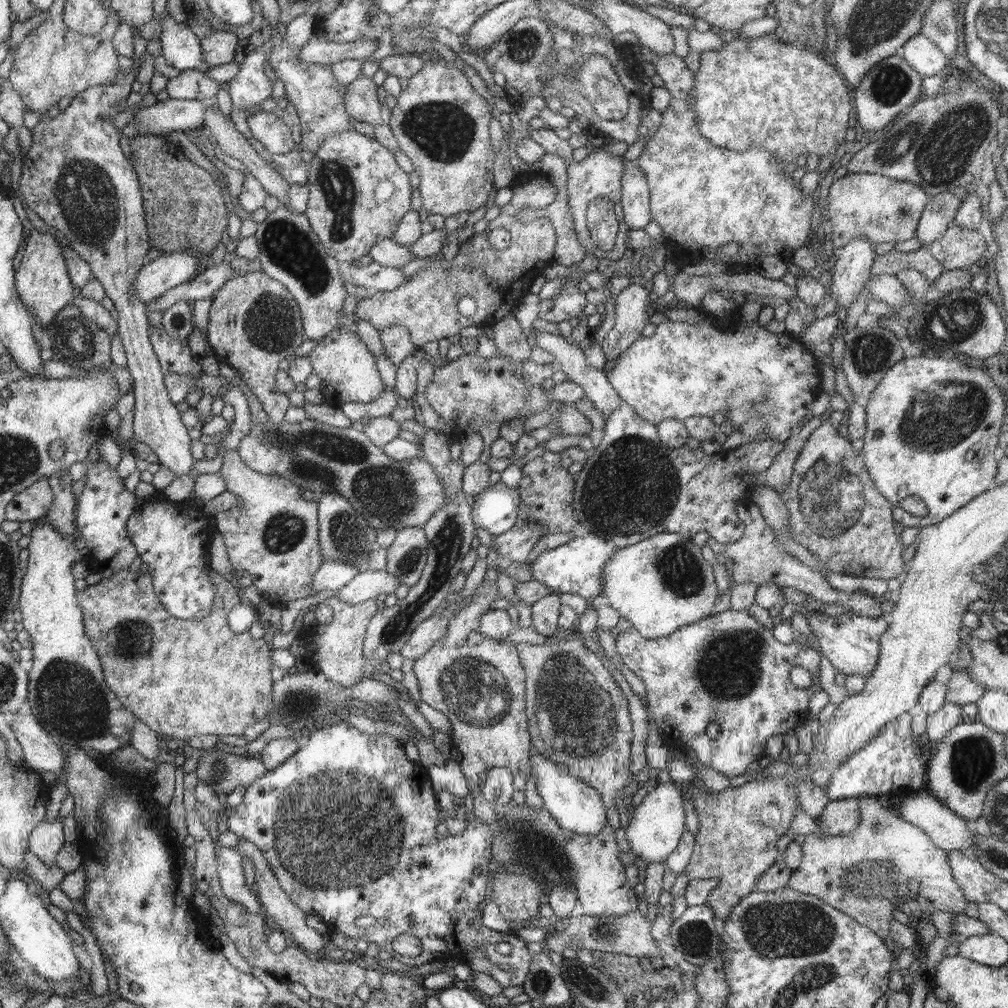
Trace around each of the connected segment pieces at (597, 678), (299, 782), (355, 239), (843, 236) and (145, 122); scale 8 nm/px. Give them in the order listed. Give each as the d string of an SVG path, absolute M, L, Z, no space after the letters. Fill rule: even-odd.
M570 636L560 640L547 637L544 644L519 643L518 651L524 668L528 668L528 720L532 720L531 744L554 764L568 768L568 772L596 788L612 812L612 824L621 827L618 812L611 803L630 783L630 764L633 752L633 724L627 694L616 684L607 665L594 652L590 652L582 638Z
M350 722L342 723L339 725L330 726L323 729L313 729L313 733L310 737L310 740L308 744L306 744L303 748L300 748L291 758L288 758L288 761L281 764L281 766L278 766L275 770L268 771L265 776L262 776L262 778L258 778L250 787L246 788L246 794L244 794L243 800L236 806L236 808L229 808L229 810L226 813L226 818L228 820L228 831L234 832L234 834L240 836L242 839L249 840L250 842L253 842L256 844L256 846L262 850L263 857L267 860L267 863L269 864L269 867L274 871L274 874L276 876L276 879L280 882L280 887L284 892L286 892L286 895L290 898L290 900L296 905L300 907L300 910L303 910L306 914L316 914L321 920L323 920L328 926L330 927L331 932L333 931L339 931L342 932L342 934L346 934L346 936L350 936L350 938L353 938L354 940L366 940L368 944L378 944L381 949L386 950L388 954L392 958L395 958L396 960L400 960L400 962L403 962L404 964L410 964L410 966L413 966L414 968L418 967L419 965L431 963L435 958L440 957L454 957L459 960L460 963L472 965L474 959L474 952L479 950L483 950L486 952L485 957L487 960L489 960L491 964L491 968L489 969L489 975L498 982L498 984L504 989L508 988L508 986L520 986L523 984L523 982L527 979L527 975L530 974L531 970L531 962L533 957L530 955L530 952L528 951L527 943L522 940L522 938L518 938L514 933L511 933L509 931L506 932L498 932L497 930L492 930L491 928L488 928L487 926L484 926L482 924L482 917L483 917L483 910L480 909L480 902L484 900L484 896L486 896L486 892L488 892L488 886L490 886L490 840L492 840L492 827L488 824L484 824L483 821L480 821L478 819L475 819L474 821L470 822L464 830L464 832L457 836L452 836L452 838L448 838L448 840L444 840L444 838L438 838L436 836L436 822L438 822L438 802L436 802L436 796L437 794L434 794L434 790L432 790L432 786L430 786L430 778L428 778L428 774L426 774L426 768L424 768L424 774L422 774L422 766L418 766L417 764L414 764L412 760L408 760L406 758L406 754L404 754L404 748L402 748L402 744L398 742L398 740L394 740L394 738L390 738L389 735L386 733L380 733L378 735L366 735L366 733L362 733L362 731L359 731L352 725ZM474 868L480 868L479 874L474 874ZM359 916L373 916L374 918L386 918L386 922L382 925L380 923L377 923L375 925L370 925L370 927L366 929L362 929L362 927L357 927L354 925L354 920L358 918ZM400 934L413 934L416 936L416 938L419 938L422 942L422 952L420 955L416 957L408 957L404 955L400 955L392 949L392 940L396 938L396 936L400 936ZM499 942L507 942L508 944L512 945L512 952L509 955L502 955L496 951L496 945ZM500 964L510 964L510 966L514 966L514 971L506 971L502 970L500 968Z
M345 130L329 136L319 146L309 163L308 171L309 199L303 212L308 218L312 230L319 236L328 254L338 262L351 264L364 255L368 255L376 243L391 239L403 216L410 210L410 176L396 164L392 151L378 140L366 137L353 130Z
M848 172L843 177L834 180L827 196L828 218L831 224L828 230L830 240L834 247L846 246L856 238L865 238L874 247L882 242L897 243L910 240L915 236L917 224L930 197L921 186L911 182L867 172L858 174Z
M169 98L135 114L141 134L164 136L174 131L203 129L206 102Z

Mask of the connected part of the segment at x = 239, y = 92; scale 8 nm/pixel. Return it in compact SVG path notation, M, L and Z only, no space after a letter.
M263 43L240 62L240 70L234 80L227 82L231 108L249 109L264 103L272 94L272 82L264 74L264 60L272 52L272 43Z

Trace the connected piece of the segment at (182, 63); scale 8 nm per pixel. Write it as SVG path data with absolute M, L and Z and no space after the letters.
M168 13L159 24L162 27L159 40L167 64L180 71L190 69L202 71L204 64L201 39L187 23L179 23Z

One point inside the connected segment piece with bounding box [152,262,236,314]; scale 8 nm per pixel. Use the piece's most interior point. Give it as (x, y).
(205, 285)

